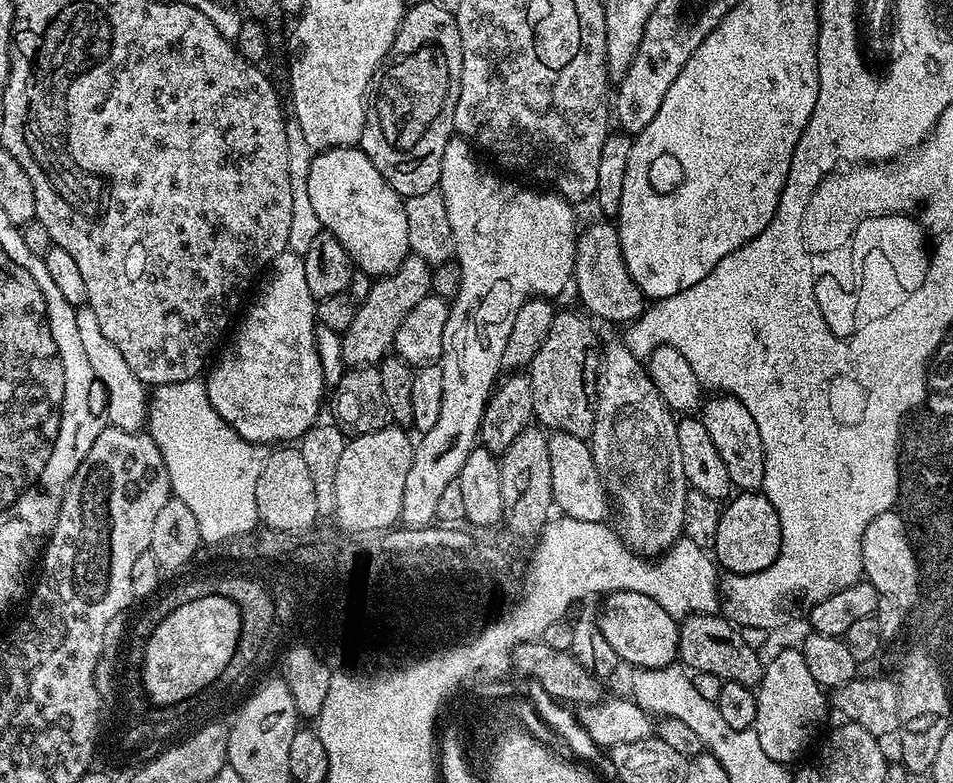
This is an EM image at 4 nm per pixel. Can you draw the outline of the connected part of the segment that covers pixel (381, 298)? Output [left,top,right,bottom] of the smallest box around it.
[341,254,432,370]

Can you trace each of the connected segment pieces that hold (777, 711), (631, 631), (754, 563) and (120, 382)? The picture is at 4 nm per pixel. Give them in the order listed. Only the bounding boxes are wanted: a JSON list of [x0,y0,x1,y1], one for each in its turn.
[[754,646,826,765],[599,592,677,668],[714,490,780,578],[75,306,147,433]]

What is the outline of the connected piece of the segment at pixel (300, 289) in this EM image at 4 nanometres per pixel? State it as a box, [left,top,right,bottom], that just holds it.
[206,250,326,446]

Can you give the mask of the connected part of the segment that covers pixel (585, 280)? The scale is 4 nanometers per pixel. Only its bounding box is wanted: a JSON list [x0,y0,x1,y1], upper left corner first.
[574,224,646,320]

